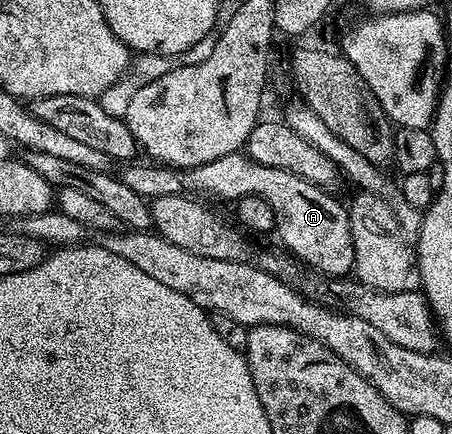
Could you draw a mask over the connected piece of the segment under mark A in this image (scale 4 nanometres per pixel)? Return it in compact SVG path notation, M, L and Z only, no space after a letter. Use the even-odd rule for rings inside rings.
M234 153L184 169L154 165L149 161L137 162L122 166L125 168L119 171L119 178L123 185L135 189L135 193L145 196L146 200L182 193L214 195L217 199L230 201L258 195L263 197L263 201L267 201L267 205L271 205L275 213L275 235L281 238L280 246L285 251L300 260L305 267L322 275L345 277L352 272L355 245L351 241L349 212L346 204L340 203L326 188L311 185L311 181L303 181L303 177L295 177L295 173L259 165L244 153Z

